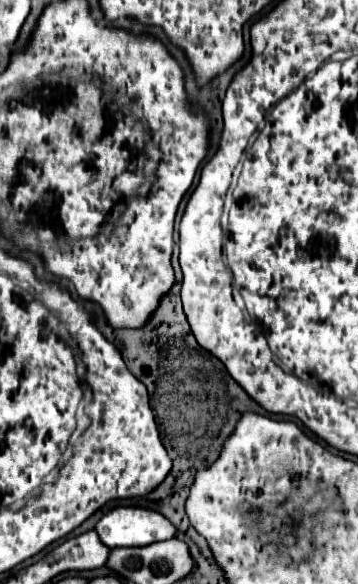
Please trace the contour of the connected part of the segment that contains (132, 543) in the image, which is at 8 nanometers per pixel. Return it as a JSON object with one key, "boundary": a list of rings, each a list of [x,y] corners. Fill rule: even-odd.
{"boundary":[[[116,507],[96,523],[100,541],[114,547],[144,547],[156,541],[166,541],[176,535],[170,521],[156,511],[140,507]]]}

